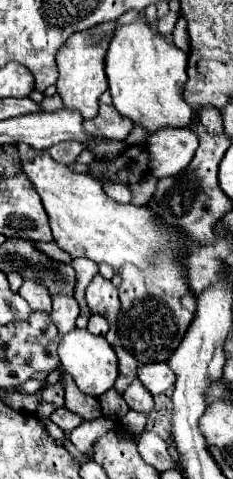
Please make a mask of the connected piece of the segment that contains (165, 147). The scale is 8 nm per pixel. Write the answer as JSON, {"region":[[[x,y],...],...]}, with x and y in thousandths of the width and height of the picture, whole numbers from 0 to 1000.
{"region":[[[687,267],[635,284],[627,309],[644,317],[644,363],[652,367],[670,367],[670,372],[755,367],[815,342],[833,317],[850,309],[850,284],[841,284],[841,276],[824,276],[807,267]]]}

